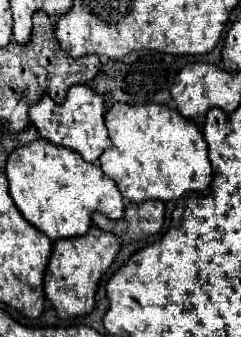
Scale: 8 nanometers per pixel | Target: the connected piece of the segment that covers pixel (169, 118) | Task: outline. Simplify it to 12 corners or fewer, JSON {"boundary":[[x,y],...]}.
{"boundary":[[114,103],[98,163],[128,201],[210,189],[204,135],[160,103]]}

